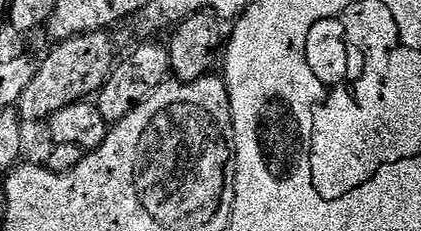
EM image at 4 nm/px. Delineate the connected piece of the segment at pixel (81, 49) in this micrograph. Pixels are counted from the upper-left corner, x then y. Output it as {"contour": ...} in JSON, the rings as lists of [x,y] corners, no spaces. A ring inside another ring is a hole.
{"contour":[[[107,31],[97,33],[79,33],[58,42],[47,53],[47,60],[39,61],[31,82],[21,91],[17,112],[24,122],[46,122],[61,107],[69,107],[69,103],[77,103],[94,98],[103,84],[115,69],[115,45],[111,42],[112,34]]]}

